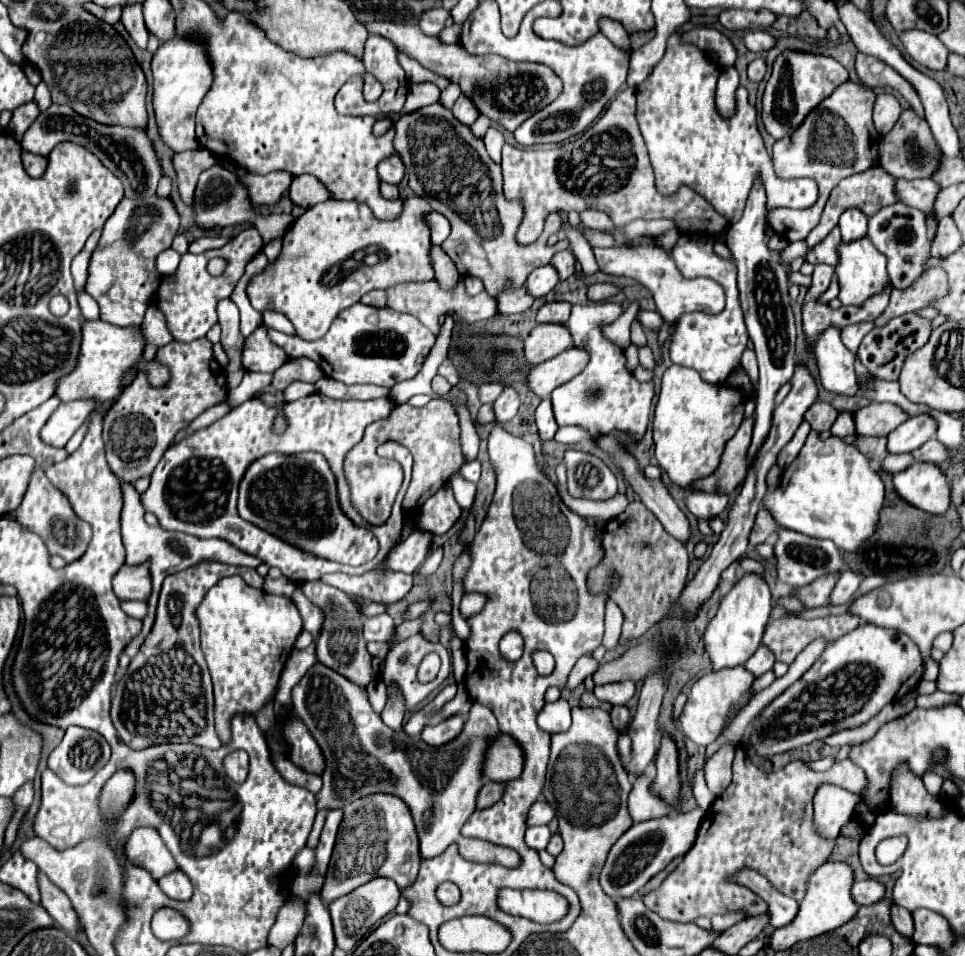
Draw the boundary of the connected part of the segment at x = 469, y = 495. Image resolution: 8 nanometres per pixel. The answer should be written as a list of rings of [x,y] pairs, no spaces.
[[[453,474],[453,478],[449,480],[449,486],[453,488],[455,498],[461,504],[461,508],[463,510],[469,510],[475,499],[476,485],[467,480],[463,480],[459,474]]]

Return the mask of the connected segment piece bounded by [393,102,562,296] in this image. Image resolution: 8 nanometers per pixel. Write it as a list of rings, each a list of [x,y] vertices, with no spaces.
[[[441,102],[403,114],[395,122],[393,144],[405,164],[411,192],[425,198],[433,210],[451,222],[451,234],[441,246],[461,276],[471,274],[481,278],[485,290],[497,296],[507,278],[513,280],[515,286],[523,286],[535,268],[551,262],[557,248],[547,246],[547,238],[561,229],[559,214],[551,212],[551,216],[547,216],[543,234],[535,242],[527,246],[519,244],[515,236],[523,220],[523,204],[503,196],[501,166],[489,158],[483,138],[477,138],[471,126],[459,124],[453,112]]]

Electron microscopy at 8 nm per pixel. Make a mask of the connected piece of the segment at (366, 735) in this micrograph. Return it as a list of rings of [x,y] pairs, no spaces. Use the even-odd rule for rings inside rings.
[[[321,662],[311,666],[293,686],[291,698],[297,716],[307,724],[309,732],[323,748],[327,764],[331,764],[331,768],[325,768],[323,790],[317,796],[317,808],[329,810],[321,842],[315,850],[319,874],[324,876],[327,872],[343,818],[343,812],[333,808],[345,808],[351,800],[369,794],[393,794],[405,800],[419,834],[421,858],[441,854],[459,838],[459,830],[475,812],[477,794],[483,788],[483,758],[487,756],[489,742],[501,734],[499,722],[489,708],[473,704],[465,726],[455,740],[443,746],[429,746],[405,732],[387,728],[371,710],[367,690]],[[347,736],[353,736],[355,740],[347,740]]]

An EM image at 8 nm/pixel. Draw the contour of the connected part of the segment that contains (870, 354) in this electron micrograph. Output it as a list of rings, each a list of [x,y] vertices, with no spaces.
[[[903,314],[895,320],[889,320],[885,326],[875,326],[859,344],[857,356],[861,360],[861,364],[877,378],[877,380],[897,380],[899,378],[899,370],[901,364],[905,360],[907,354],[915,352],[917,348],[921,348],[931,334],[931,322],[919,318],[917,314]]]

